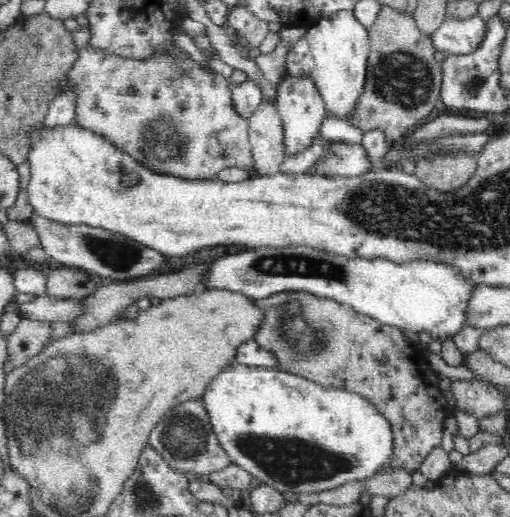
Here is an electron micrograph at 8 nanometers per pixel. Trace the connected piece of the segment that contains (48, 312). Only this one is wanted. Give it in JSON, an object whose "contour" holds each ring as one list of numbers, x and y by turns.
{"contour":[[45,294,32,298,28,302,18,303,18,312,21,319,35,321,67,321,77,313,76,300,56,300]]}

